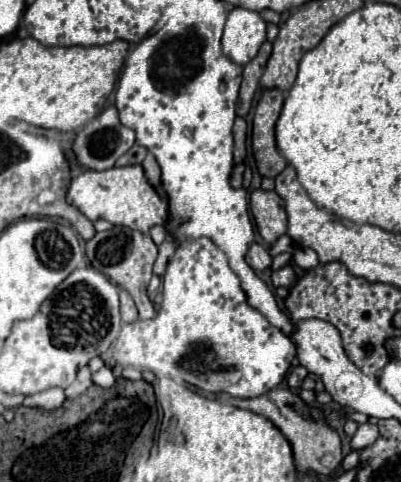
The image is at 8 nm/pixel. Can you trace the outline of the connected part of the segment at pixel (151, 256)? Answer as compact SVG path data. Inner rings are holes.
M113 228L109 232L97 232L89 242L85 242L85 258L91 262L95 270L99 270L103 276L107 276L117 286L125 288L131 298L137 304L139 318L147 320L155 316L155 308L151 300L147 298L147 282L151 280L153 262L157 258L157 246L149 236L143 236L141 232L129 232L123 228ZM129 234L129 236L127 236Z

